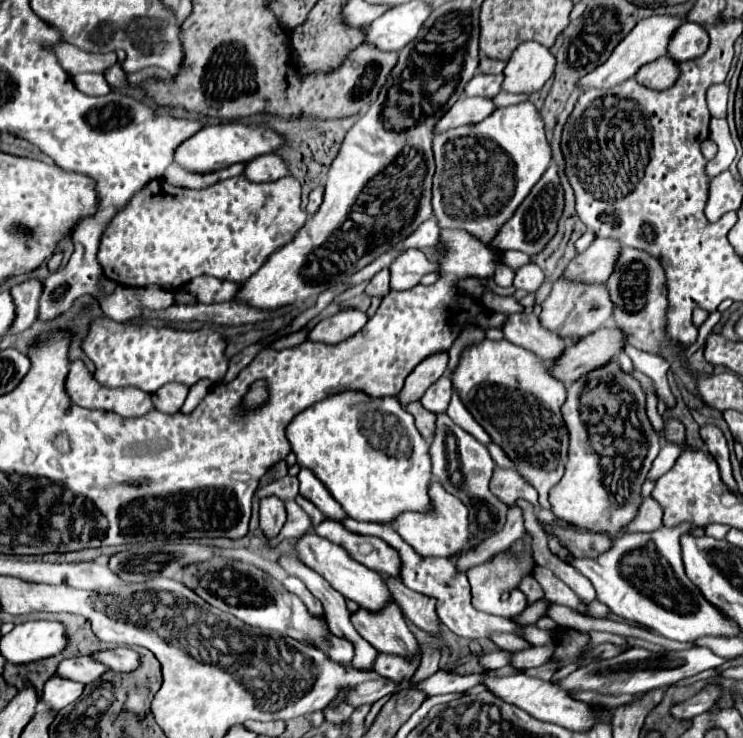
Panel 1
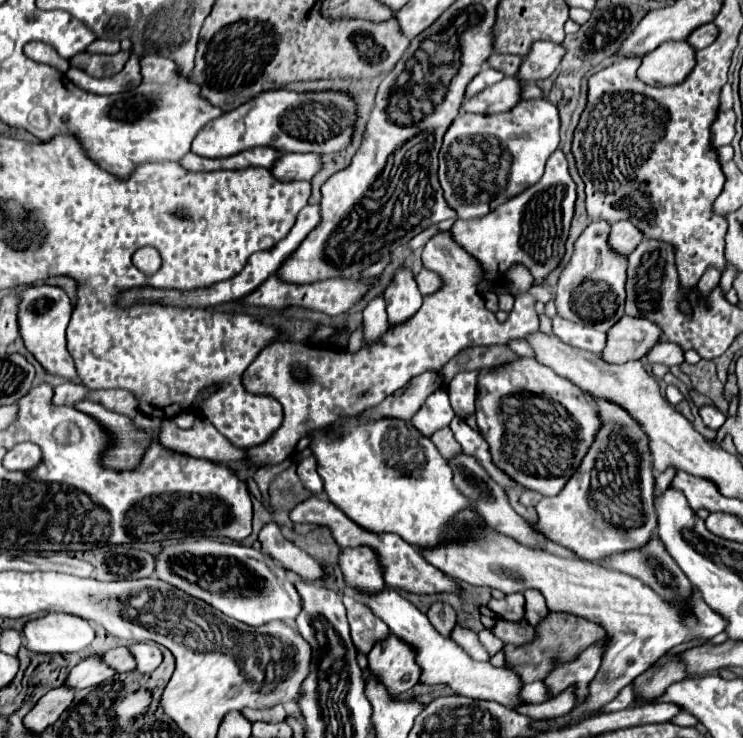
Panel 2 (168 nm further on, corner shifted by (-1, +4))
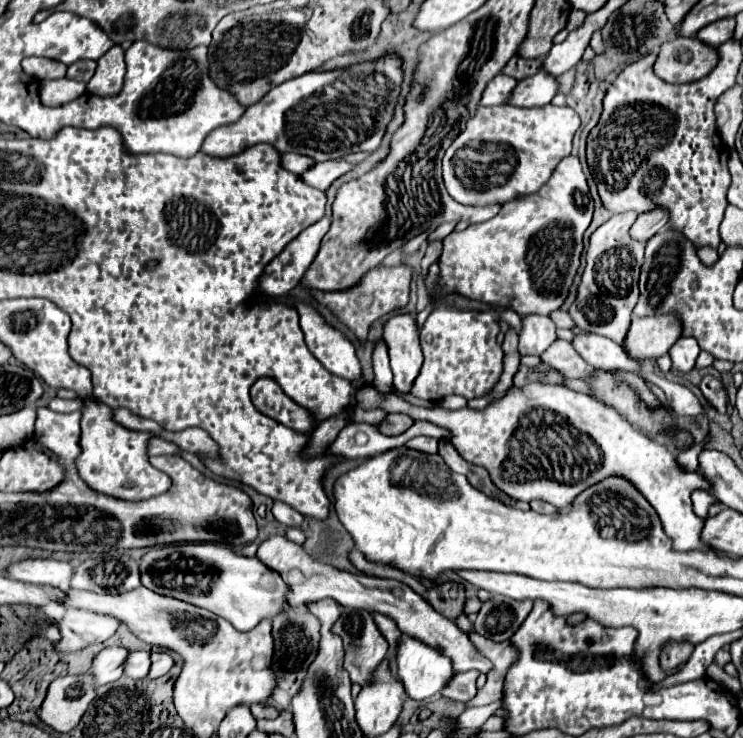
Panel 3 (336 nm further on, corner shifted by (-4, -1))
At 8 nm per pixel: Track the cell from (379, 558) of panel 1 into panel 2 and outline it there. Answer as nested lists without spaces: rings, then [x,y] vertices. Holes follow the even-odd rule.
[[[343,548],[339,564],[347,586],[359,588],[359,592],[377,592],[385,584],[377,556],[371,548]]]

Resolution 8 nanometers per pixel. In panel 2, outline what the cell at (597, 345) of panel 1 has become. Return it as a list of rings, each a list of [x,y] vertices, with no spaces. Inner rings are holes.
[[[623,316],[615,324],[615,328],[607,332],[607,346],[603,350],[603,358],[613,364],[641,360],[655,344],[659,344],[661,334],[663,330],[647,318]]]

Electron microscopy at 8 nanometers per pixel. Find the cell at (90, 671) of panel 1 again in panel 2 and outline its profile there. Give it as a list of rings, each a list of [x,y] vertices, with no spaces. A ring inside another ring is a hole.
[[[113,648],[113,650],[105,652],[103,658],[117,672],[131,672],[137,666],[137,662],[135,662],[135,658],[133,658],[133,654],[131,654],[129,648]]]

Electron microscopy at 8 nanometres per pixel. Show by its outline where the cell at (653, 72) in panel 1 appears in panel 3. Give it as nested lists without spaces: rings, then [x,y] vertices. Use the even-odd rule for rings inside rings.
[[[676,37],[674,41],[666,41],[656,57],[654,73],[666,83],[692,83],[696,79],[706,77],[710,69],[714,69],[714,61],[718,59],[716,49],[704,45],[696,37]]]

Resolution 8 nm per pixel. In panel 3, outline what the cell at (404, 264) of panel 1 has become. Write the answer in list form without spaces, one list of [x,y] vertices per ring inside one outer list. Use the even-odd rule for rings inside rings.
[[[412,313],[394,315],[384,323],[384,341],[388,345],[394,387],[402,393],[410,391],[410,385],[422,367],[418,333],[420,329],[416,323],[416,315]]]

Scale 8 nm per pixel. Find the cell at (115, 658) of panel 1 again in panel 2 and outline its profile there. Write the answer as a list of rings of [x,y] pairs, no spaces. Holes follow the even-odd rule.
[[[133,644],[131,652],[137,658],[137,670],[143,674],[153,672],[163,660],[163,654],[157,644]]]

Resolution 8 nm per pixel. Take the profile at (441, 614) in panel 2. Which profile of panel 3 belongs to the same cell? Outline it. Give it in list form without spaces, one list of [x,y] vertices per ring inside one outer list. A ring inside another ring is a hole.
[[[446,581],[442,585],[436,585],[428,591],[428,601],[438,613],[446,615],[448,619],[456,619],[464,613],[464,585],[458,581]]]

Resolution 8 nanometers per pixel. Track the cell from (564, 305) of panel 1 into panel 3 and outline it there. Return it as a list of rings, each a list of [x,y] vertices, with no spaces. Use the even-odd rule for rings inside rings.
[[[636,213],[612,215],[590,235],[590,243],[586,251],[586,269],[582,273],[576,299],[568,309],[576,329],[610,337],[618,345],[622,345],[628,333],[632,309],[638,301],[638,273],[644,257],[644,243],[634,241],[628,235],[628,229],[636,217],[638,217]],[[596,261],[598,261],[598,283],[594,271]]]

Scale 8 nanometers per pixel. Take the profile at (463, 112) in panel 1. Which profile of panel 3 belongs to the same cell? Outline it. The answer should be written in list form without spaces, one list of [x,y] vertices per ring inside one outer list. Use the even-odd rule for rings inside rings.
[[[544,71],[536,73],[534,77],[520,79],[510,93],[506,105],[512,107],[542,107],[548,105],[550,99],[556,95],[558,83],[554,77],[546,75]]]

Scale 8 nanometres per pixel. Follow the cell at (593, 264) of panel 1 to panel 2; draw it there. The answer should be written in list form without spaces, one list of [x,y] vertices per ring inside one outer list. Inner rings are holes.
[[[621,220],[615,222],[611,226],[611,236],[609,236],[609,244],[611,248],[621,254],[621,256],[629,256],[633,252],[633,248],[643,240],[643,234],[639,232],[639,228],[635,228],[631,222]]]

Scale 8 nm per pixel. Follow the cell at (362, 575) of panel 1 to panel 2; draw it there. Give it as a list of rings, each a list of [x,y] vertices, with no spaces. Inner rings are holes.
[[[385,588],[383,592],[373,594],[373,596],[365,596],[355,590],[351,590],[351,592],[353,592],[355,600],[367,604],[373,610],[373,614],[379,616],[399,640],[415,646],[415,662],[419,662],[419,668],[421,668],[421,676],[419,676],[421,684],[429,684],[429,686],[445,684],[459,696],[467,696],[467,698],[475,698],[475,700],[493,700],[493,702],[499,702],[509,708],[521,706],[519,690],[523,684],[521,684],[519,676],[515,676],[515,672],[511,672],[507,668],[495,668],[489,662],[471,660],[463,648],[459,648],[451,638],[441,636],[431,626],[429,618],[423,612],[419,612],[409,600],[405,600],[401,594],[397,594],[393,588]]]

